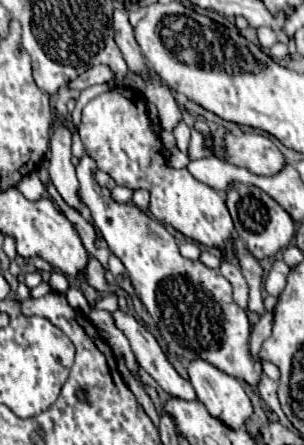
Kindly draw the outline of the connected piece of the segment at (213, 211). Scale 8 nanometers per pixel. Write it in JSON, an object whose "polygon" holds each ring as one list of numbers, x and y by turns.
{"polygon":[[114,88,90,100,82,110,80,138,98,168,110,174,116,184,132,190,150,190,150,212,156,220,172,224,178,232,206,248,220,248,224,242,232,242,236,230,224,198,190,176,188,170,174,170,166,164,160,136,148,120,146,102,140,92,136,96,134,90]]}

